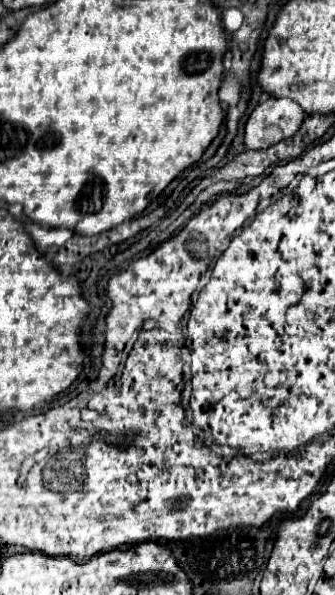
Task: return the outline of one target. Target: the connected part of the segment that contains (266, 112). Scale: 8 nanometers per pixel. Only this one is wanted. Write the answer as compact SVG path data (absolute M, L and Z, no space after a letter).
M267 98L249 114L243 144L247 150L269 148L285 138L291 138L299 130L303 118L305 112L293 100Z

